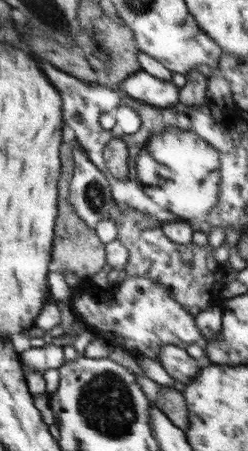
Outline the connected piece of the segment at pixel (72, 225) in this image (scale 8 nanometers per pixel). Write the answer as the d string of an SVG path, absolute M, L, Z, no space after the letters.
M63 143L62 145L62 182L59 183L59 217L57 232L55 232L54 243L54 270L68 271L76 273L84 279L90 278L95 273L99 273L106 265L106 251L104 244L99 241L98 235L95 235L91 228L77 217L75 209L69 205L69 183L74 176L74 152L72 147Z

